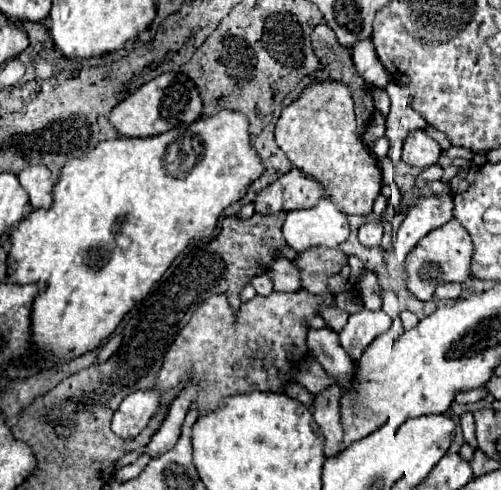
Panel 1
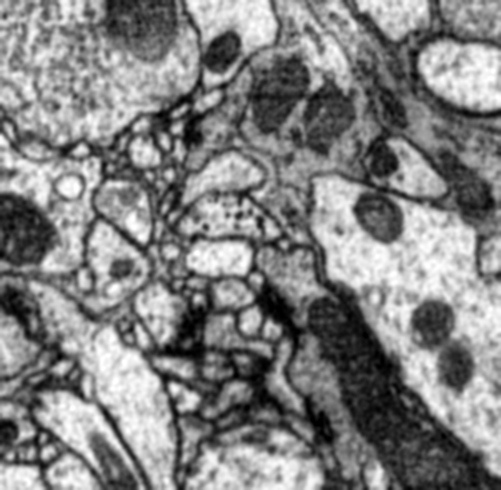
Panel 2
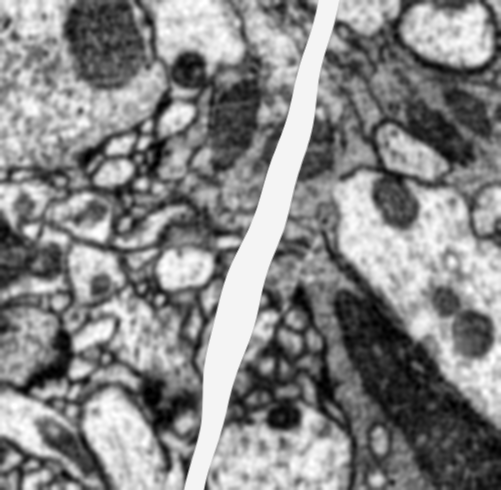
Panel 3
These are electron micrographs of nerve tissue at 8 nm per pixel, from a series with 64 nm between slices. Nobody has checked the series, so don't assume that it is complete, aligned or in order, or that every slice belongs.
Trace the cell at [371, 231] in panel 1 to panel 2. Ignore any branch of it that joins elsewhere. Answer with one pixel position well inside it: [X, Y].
[171, 251]

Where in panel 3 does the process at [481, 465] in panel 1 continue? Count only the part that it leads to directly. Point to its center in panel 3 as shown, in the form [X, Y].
[10, 482]

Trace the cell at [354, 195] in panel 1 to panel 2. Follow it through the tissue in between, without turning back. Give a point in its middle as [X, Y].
[230, 172]

